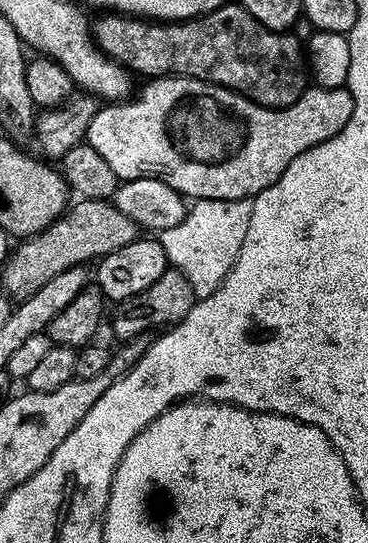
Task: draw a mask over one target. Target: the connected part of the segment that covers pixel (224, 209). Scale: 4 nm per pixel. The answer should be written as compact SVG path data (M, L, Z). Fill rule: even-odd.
M196 200L190 206L183 222L177 227L169 227L158 234L168 262L174 263L187 274L196 298L202 299L213 295L217 287L227 278L237 255L241 251L241 243L245 239L245 231L249 227L251 201L204 201Z

